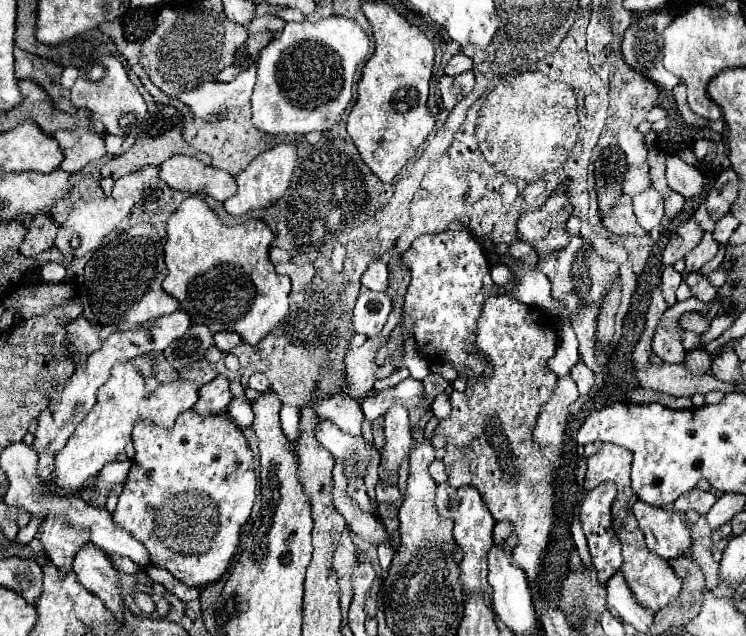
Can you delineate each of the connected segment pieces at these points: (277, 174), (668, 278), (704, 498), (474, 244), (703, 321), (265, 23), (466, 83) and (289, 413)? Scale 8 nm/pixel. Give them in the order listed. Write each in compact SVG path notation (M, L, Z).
M278 144L262 154L258 154L246 170L242 170L238 176L236 176L236 182L238 182L238 192L228 198L224 202L224 208L228 210L228 214L232 216L238 216L238 214L246 214L250 210L256 210L256 208L266 208L274 202L278 202L288 184L290 184L290 176L292 176L292 170L294 170L294 164L298 160L298 154L296 154L296 146L294 144Z
M666 266L662 272L660 288L662 288L662 294L670 306L676 302L676 288L680 286L680 282L682 282L682 274L676 272L672 266Z
M694 488L686 494L682 494L676 502L674 502L674 508L678 512L688 512L688 510L696 510L698 514L708 514L708 510L714 506L716 502L716 496L714 492L704 492L700 488Z
M462 224L440 234L424 234L416 238L402 256L404 266L412 272L404 298L404 312L414 318L418 350L426 360L446 360L456 372L472 378L480 376L488 366L488 356L474 348L476 324L488 296L496 294L490 278L490 266L482 244Z
M686 312L682 314L682 318L678 320L680 328L684 330L692 330L696 334L702 334L708 326L710 326L710 320L706 318L706 314L700 314L700 312Z
M260 16L260 18L254 18L250 24L248 24L248 32L260 32L260 30L272 30L274 34L278 34L282 30L286 22L278 16Z
M464 72L458 76L442 76L438 82L440 94L442 94L442 102L446 110L452 110L456 106L456 102L460 102L466 94L472 92L474 88L474 74L472 72Z
M282 406L280 410L280 420L282 420L282 430L290 440L296 440L300 434L300 412L294 406Z

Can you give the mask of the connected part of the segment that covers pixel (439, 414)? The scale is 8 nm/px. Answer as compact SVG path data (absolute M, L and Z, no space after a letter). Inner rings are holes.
M448 394L436 396L436 400L432 402L432 410L434 410L434 416L436 416L438 420L444 420L444 418L450 414L450 400L448 400Z

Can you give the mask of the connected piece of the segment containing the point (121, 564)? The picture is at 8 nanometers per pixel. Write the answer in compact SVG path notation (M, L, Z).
M110 556L110 558L114 560L114 566L116 566L118 570L124 570L124 572L128 572L128 574L136 574L136 572L144 570L144 568L140 568L138 564L134 564L130 558L120 558L120 556Z

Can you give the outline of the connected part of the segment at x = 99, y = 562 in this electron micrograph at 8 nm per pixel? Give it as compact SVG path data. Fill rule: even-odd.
M88 542L84 548L80 548L74 556L72 570L76 572L82 586L86 586L92 594L102 598L106 608L110 608L116 618L122 618L124 608L128 608L128 604L118 594L120 588L116 582L116 570L98 546Z

